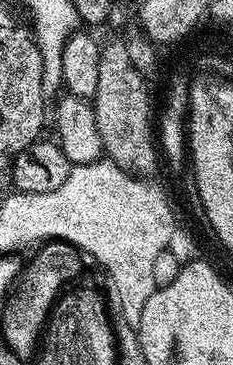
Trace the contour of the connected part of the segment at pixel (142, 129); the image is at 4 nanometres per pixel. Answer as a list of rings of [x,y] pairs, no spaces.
[[[113,40],[102,45],[98,89],[93,99],[102,151],[126,172],[149,176],[156,168],[157,160],[159,164],[159,146],[155,133],[155,110],[153,114],[144,80],[144,75],[129,58],[126,41]]]

